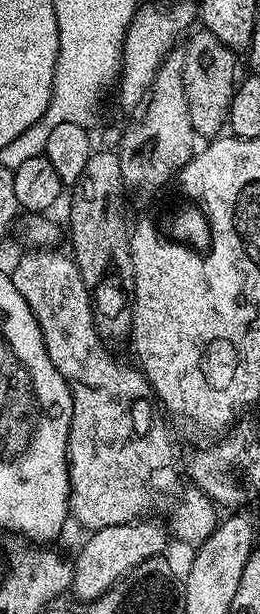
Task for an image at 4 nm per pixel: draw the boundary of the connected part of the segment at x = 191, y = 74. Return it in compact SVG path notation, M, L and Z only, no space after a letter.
M198 29L190 37L190 44L184 47L184 97L188 97L188 117L192 117L195 136L203 135L203 140L209 141L223 134L230 118L230 103L239 78L239 56L211 31Z

